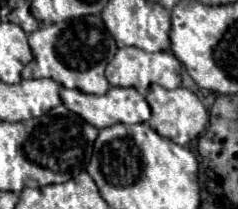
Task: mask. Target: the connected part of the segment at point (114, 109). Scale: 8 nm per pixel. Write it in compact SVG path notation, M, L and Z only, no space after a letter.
M110 87L104 95L62 89L60 97L70 111L98 129L110 127L114 123L144 123L150 119L146 97L132 87Z

